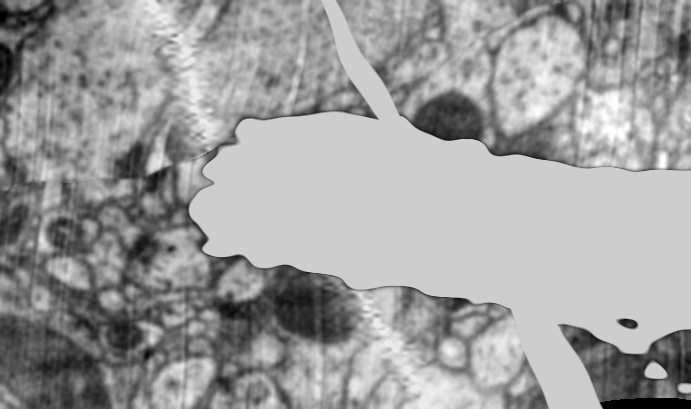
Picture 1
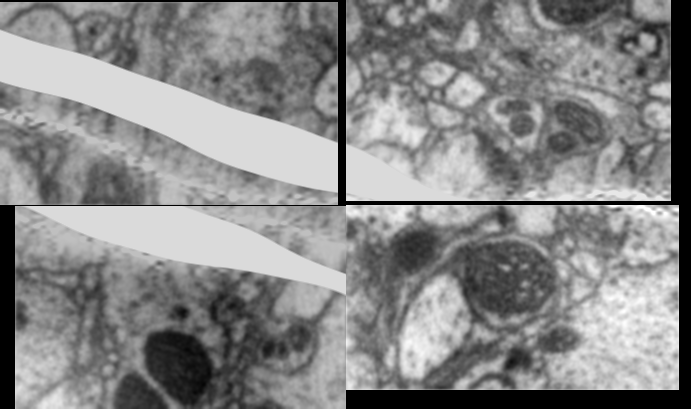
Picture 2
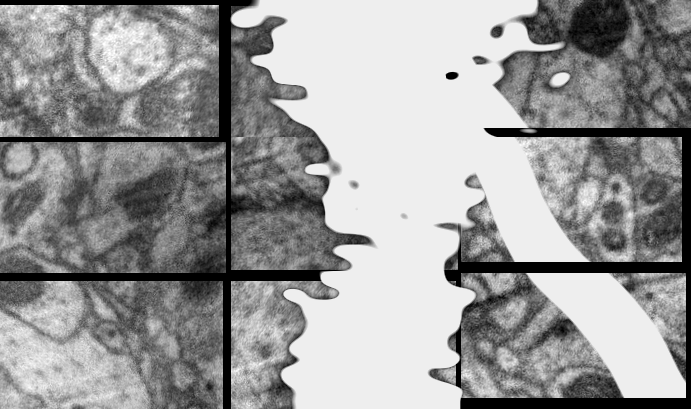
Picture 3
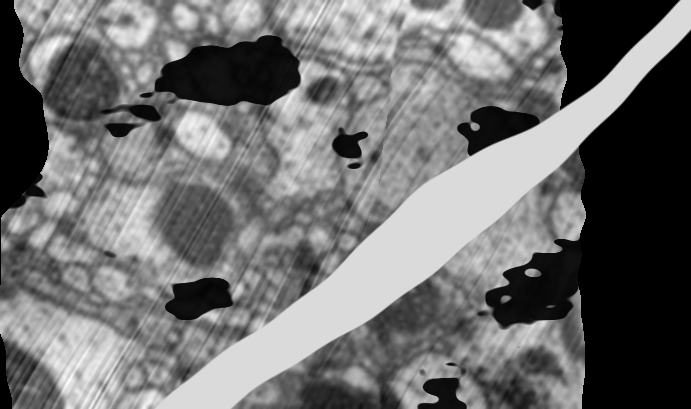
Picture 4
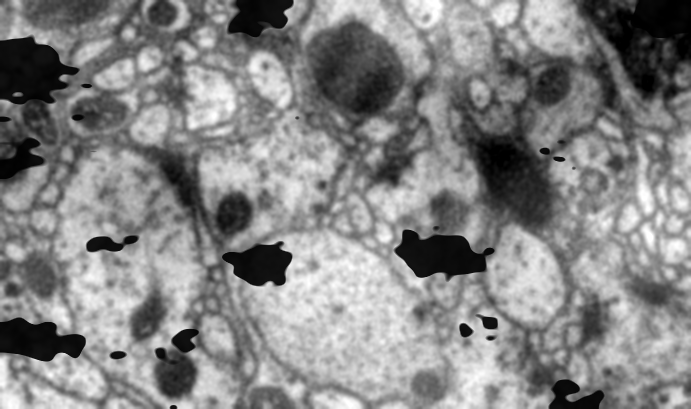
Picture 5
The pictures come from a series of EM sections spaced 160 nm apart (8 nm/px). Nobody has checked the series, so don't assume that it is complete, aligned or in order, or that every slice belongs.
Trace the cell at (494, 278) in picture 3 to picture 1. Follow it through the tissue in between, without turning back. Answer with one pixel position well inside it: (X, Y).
(70, 269)

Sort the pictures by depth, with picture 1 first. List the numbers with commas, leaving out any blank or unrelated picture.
1, 5, 4, 2, 3

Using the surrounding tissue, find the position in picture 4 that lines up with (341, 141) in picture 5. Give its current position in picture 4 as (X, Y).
(261, 206)

